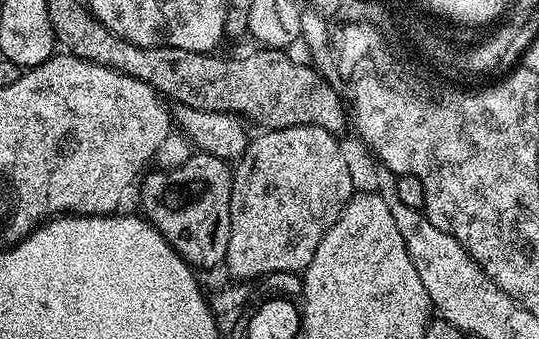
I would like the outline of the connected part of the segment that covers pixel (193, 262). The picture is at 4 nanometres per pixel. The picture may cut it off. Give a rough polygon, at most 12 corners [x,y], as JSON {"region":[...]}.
{"region":[[194,151],[140,181],[145,220],[195,270],[225,261],[231,166]]}

